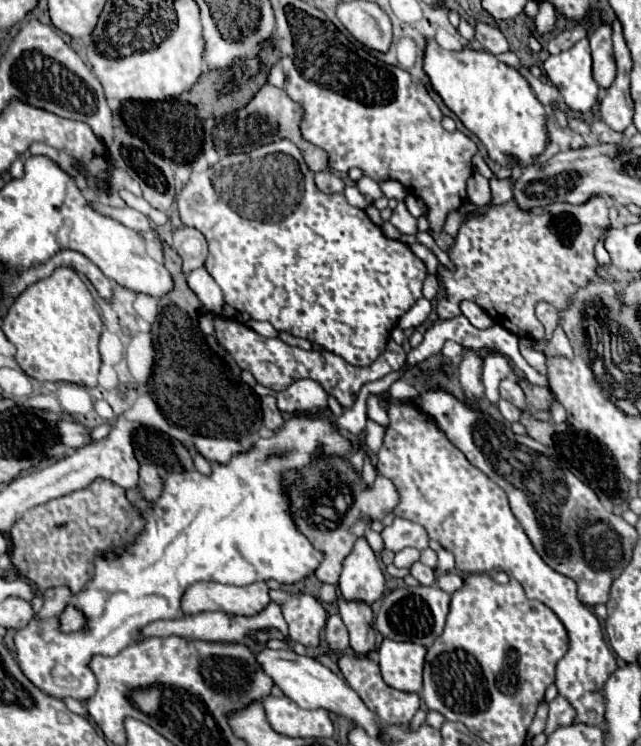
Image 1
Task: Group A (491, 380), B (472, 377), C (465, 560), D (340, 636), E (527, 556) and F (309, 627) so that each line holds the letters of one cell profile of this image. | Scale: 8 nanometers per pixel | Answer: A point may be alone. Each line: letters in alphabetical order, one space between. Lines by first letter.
A
B
C E
D
F

